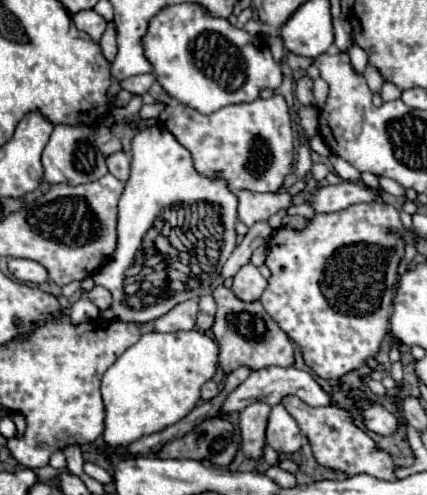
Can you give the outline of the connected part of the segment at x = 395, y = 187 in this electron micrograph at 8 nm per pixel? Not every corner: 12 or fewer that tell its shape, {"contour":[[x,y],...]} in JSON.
{"contour":[[378,176],[384,192],[404,196],[404,188],[390,178]]}

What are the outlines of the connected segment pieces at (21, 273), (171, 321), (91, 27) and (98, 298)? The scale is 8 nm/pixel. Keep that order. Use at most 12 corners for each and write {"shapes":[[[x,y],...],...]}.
{"shapes":[[[10,258],[8,270],[22,282],[42,284],[48,270],[24,258]],[[186,300],[154,320],[154,332],[192,330],[198,302]],[[94,10],[72,14],[78,30],[100,40],[106,20]],[[102,286],[84,292],[100,310],[112,306],[112,294]]]}

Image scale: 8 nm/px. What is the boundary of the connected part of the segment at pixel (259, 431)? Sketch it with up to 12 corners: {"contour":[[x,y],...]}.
{"contour":[[268,404],[240,412],[242,452],[264,456]]}

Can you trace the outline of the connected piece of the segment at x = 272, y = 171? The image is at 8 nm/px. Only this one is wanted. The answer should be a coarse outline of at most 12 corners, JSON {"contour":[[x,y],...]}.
{"contour":[[280,94],[162,118],[198,172],[276,192],[294,164]]}

